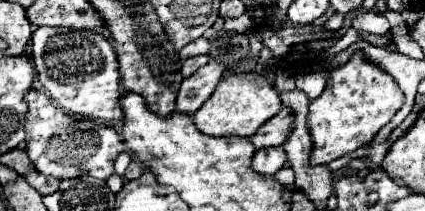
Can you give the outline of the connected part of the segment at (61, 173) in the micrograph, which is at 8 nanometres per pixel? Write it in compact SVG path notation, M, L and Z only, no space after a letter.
M29 109L25 121L25 151L33 167L43 175L53 175L57 179L75 179L75 177L97 177L107 181L115 173L115 159L125 151L121 135L101 123L91 121L73 121L63 115L61 109Z

